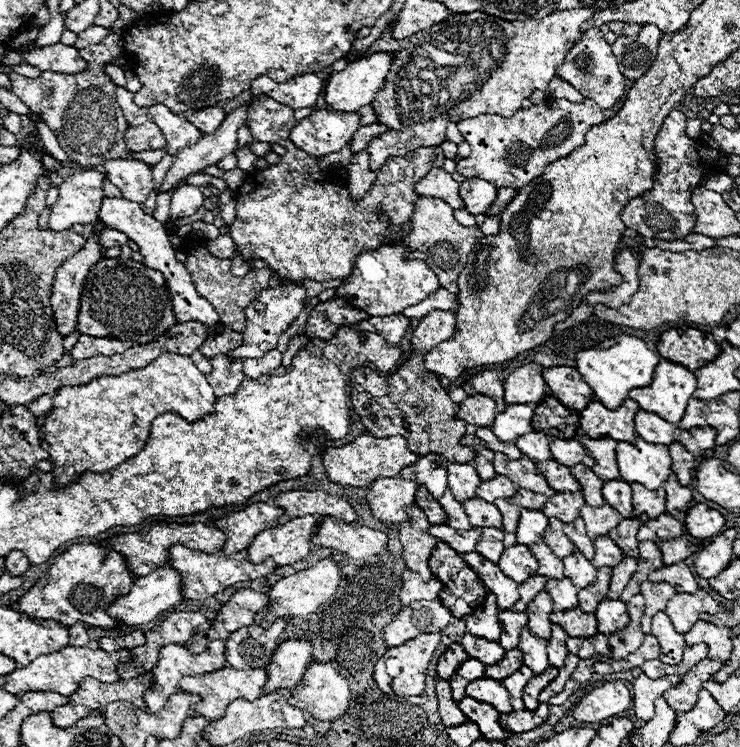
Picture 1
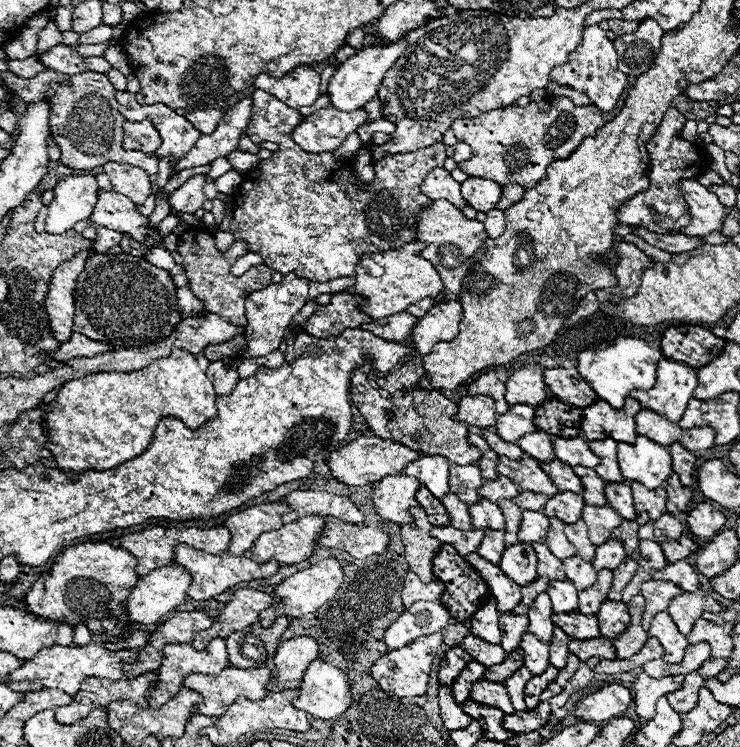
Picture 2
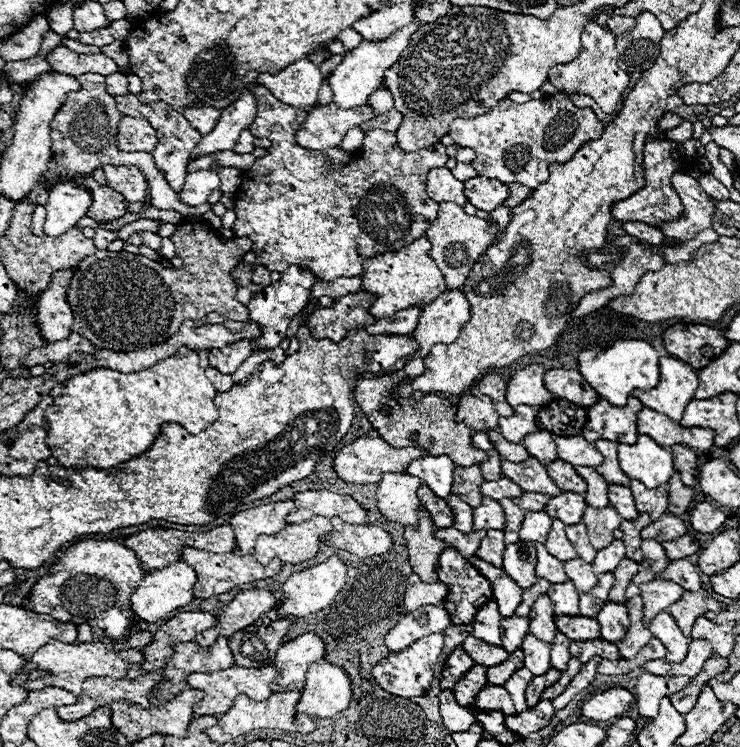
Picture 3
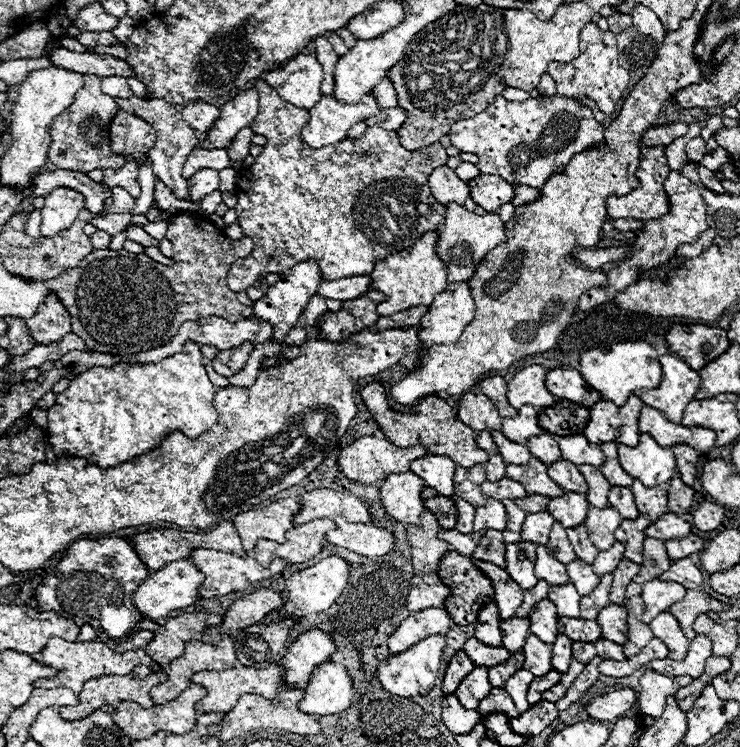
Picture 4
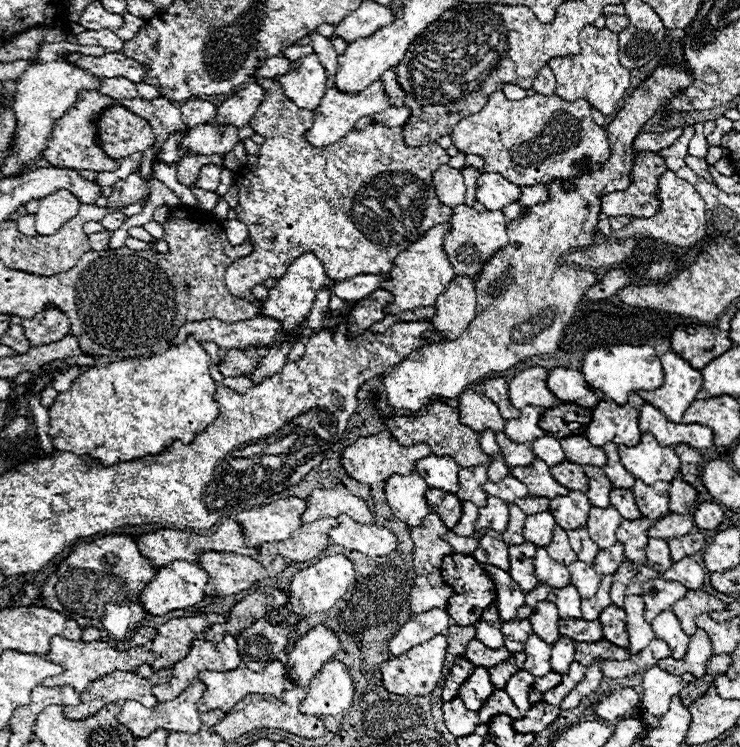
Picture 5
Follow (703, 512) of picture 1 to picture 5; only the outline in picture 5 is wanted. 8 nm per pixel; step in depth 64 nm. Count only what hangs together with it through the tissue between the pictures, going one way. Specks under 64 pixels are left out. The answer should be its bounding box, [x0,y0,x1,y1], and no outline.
[694,502,724,530]

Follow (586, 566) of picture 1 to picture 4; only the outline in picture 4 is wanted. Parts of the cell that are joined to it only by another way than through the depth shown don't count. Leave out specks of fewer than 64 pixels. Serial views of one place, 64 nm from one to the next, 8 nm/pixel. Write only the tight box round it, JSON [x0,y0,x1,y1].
[566,558,600,596]

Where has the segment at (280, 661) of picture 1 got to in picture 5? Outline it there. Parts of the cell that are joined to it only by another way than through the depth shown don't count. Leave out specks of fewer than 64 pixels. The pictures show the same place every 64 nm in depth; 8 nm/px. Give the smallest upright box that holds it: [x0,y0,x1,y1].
[286,624,340,688]

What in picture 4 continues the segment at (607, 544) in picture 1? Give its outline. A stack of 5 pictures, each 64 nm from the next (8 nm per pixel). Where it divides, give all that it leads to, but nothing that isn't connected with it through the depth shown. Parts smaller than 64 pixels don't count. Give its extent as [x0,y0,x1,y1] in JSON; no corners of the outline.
[592,542,624,576]

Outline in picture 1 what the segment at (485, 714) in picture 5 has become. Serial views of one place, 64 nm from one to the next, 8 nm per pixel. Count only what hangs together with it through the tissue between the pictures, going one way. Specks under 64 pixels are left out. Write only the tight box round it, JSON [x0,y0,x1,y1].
[466,678,512,712]

